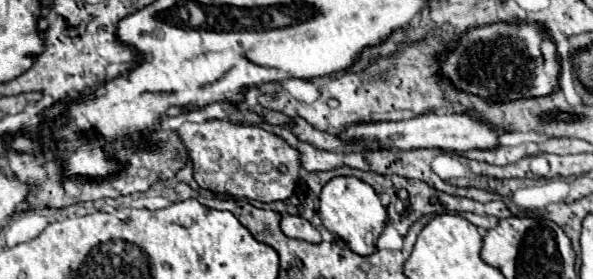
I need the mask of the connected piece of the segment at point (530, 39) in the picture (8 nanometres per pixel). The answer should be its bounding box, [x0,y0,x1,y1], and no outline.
[438,20,562,104]

